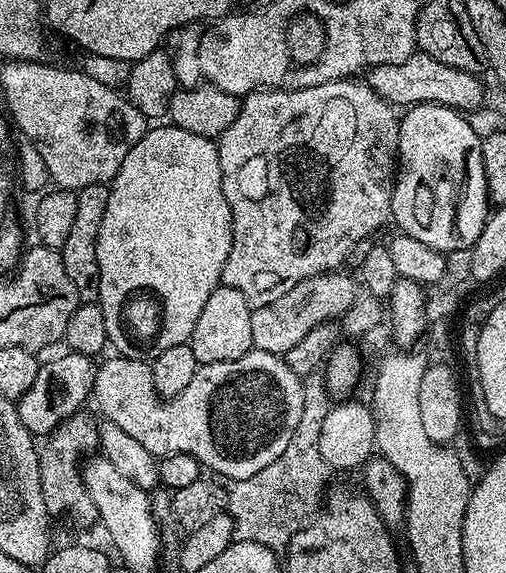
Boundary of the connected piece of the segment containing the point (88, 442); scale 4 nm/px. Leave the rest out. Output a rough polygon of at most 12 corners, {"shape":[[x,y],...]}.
{"shape":[[71,415],[40,451],[49,516],[97,518],[82,474],[100,445],[97,420]]}

